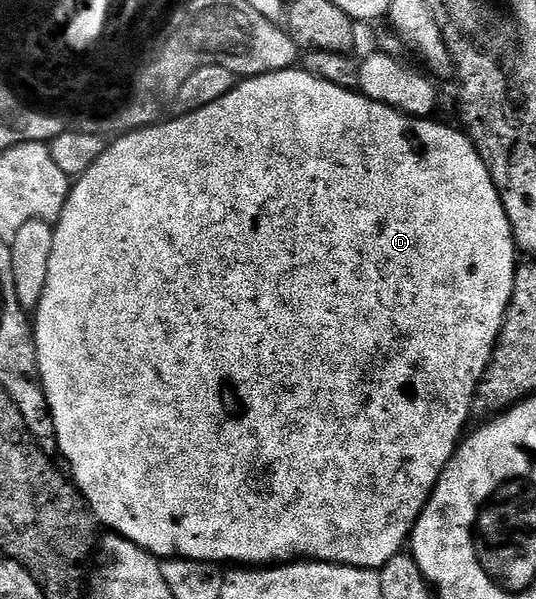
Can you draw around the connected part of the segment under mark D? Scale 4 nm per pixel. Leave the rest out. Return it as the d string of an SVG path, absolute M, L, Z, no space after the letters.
M276 68L270 74L245 77L233 90L226 92L222 100L214 100L214 104L206 104L206 108L190 110L176 117L180 118L161 121L143 130L127 131L113 141L116 142L113 146L112 143L105 145L102 156L98 156L98 160L90 164L85 174L79 175L71 183L66 208L59 222L55 223L54 252L50 252L46 292L42 292L42 300L34 311L34 337L40 379L54 416L59 457L68 461L70 477L88 501L97 523L101 527L108 526L104 528L111 533L121 534L158 559L185 558L217 564L232 562L228 564L240 568L263 568L293 560L311 560L380 571L394 555L405 549L418 516L432 495L432 489L436 487L452 453L462 441L468 413L471 415L474 410L476 385L484 379L485 372L492 364L492 353L496 351L496 341L504 323L506 308L512 299L518 269L518 244L512 238L510 220L506 220L506 212L490 180L490 172L486 172L482 156L478 156L474 144L463 129L455 125L443 126L432 118L411 118L409 114L370 100L355 90L343 90L334 84L326 84L326 80L310 76L303 68Z

